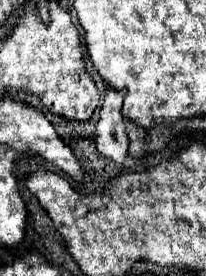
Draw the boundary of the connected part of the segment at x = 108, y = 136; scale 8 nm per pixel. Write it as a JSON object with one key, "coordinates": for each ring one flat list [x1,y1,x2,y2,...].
{"coordinates":[[107,88,107,94,103,98,103,106,99,110,99,122,97,122,97,150,115,160,117,164,123,164,127,158,127,132,125,132,125,118,121,114,125,92]]}

